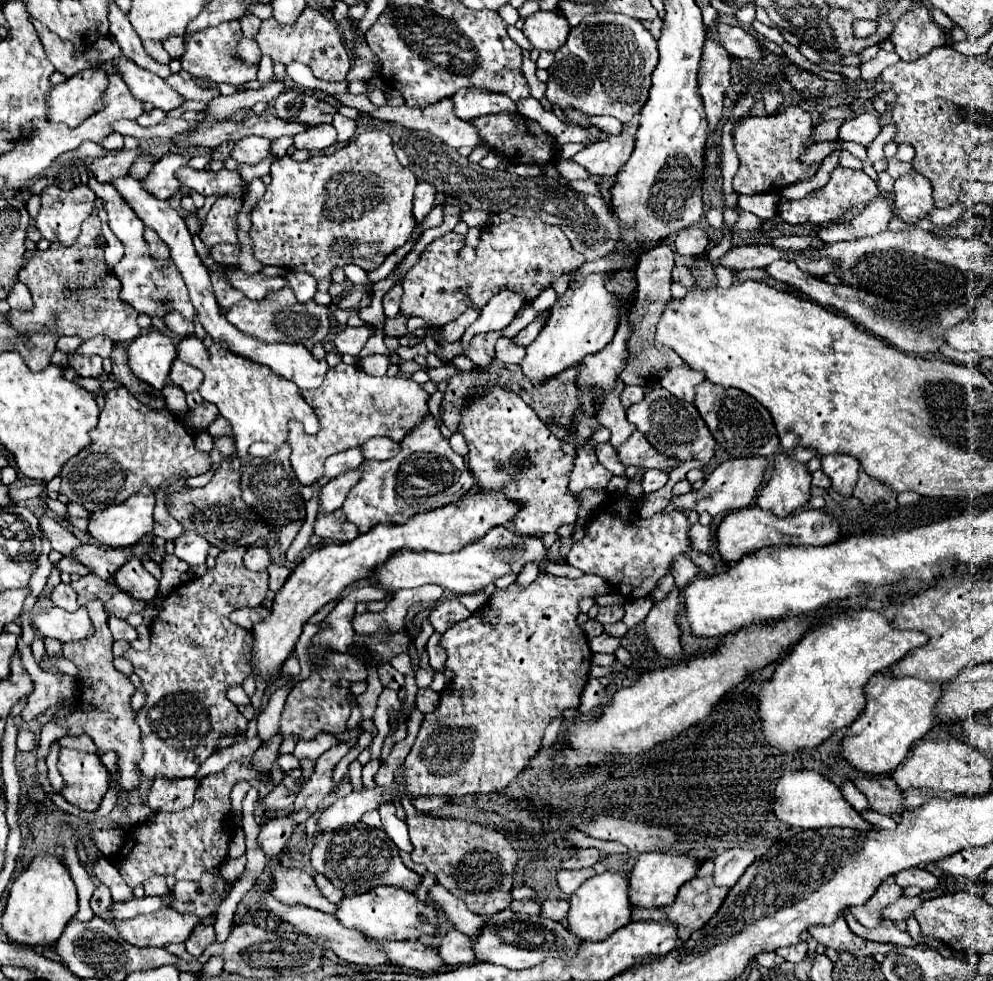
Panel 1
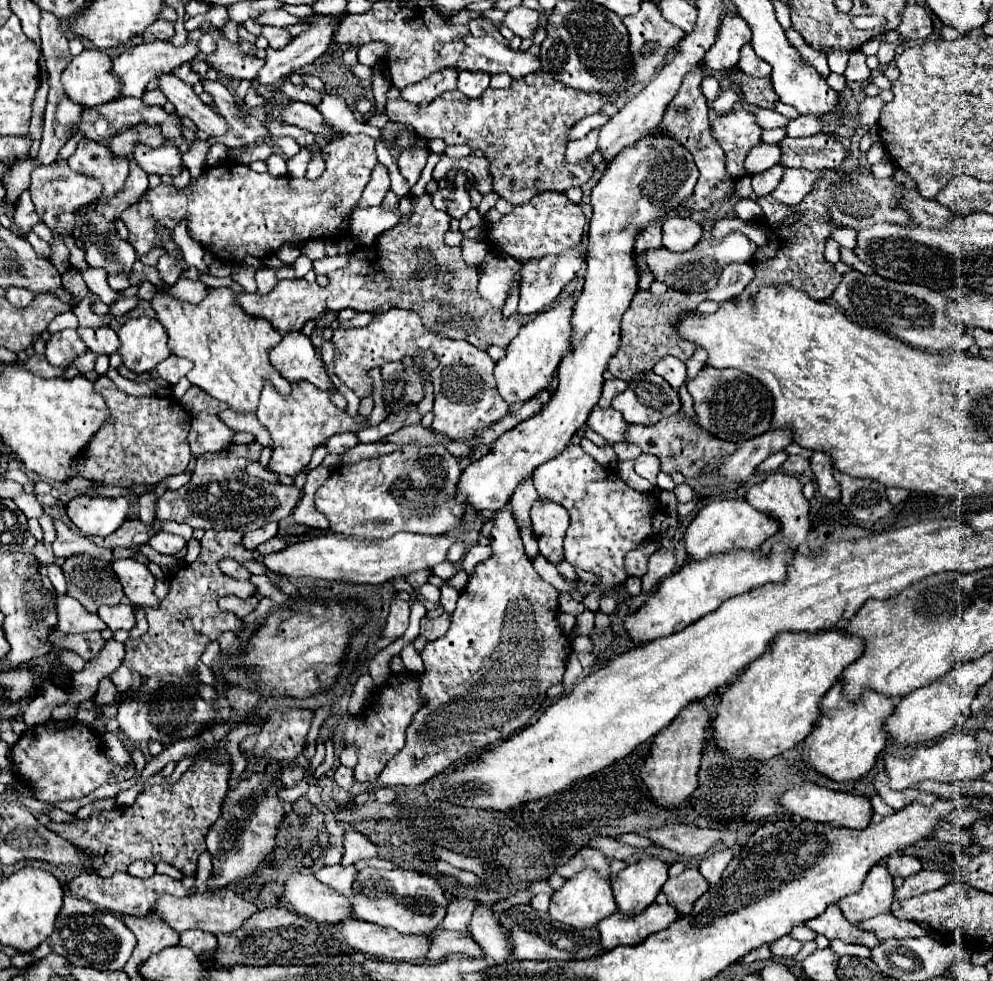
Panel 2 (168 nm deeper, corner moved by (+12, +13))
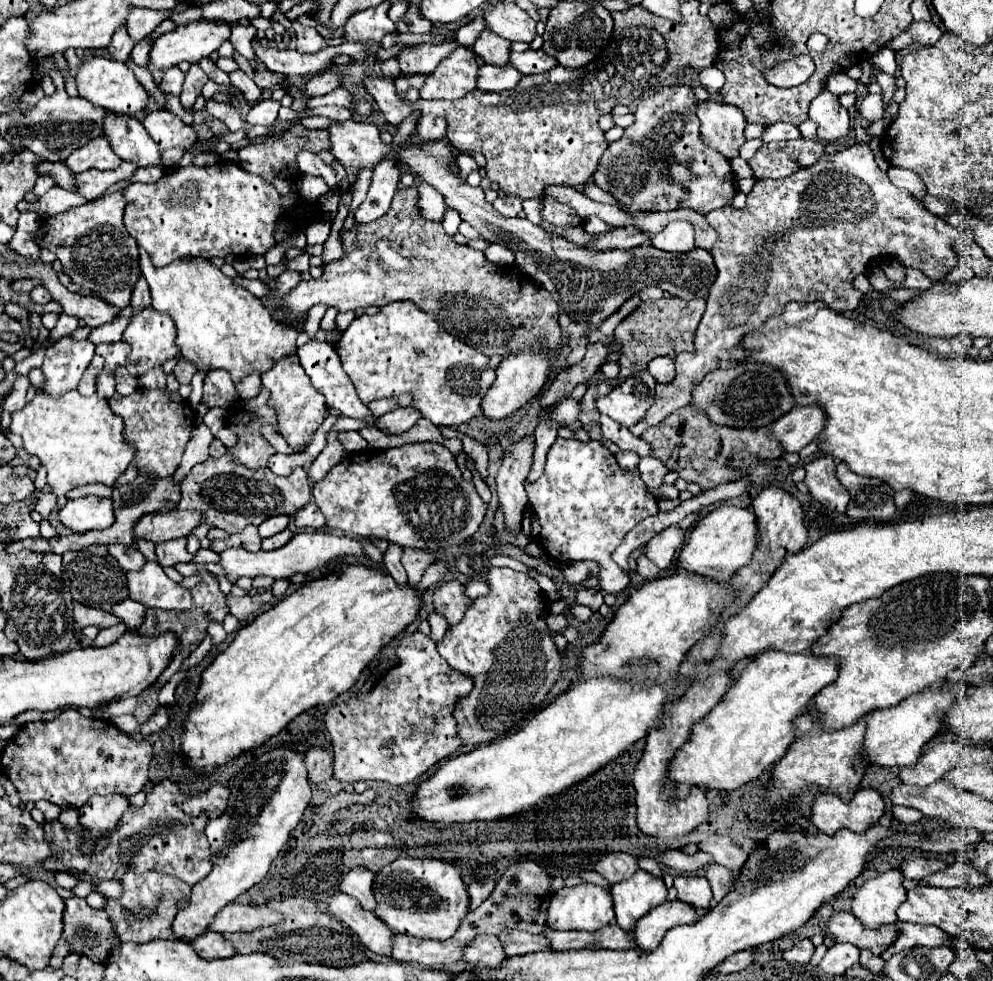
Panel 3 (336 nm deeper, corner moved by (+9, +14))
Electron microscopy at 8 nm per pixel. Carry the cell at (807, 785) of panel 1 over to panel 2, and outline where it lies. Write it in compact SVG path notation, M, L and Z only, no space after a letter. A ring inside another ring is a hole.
M800 782L794 784L790 790L786 790L780 798L780 804L802 818L814 820L814 822L832 822L834 826L846 826L846 828L866 828L872 820L872 806L866 796L854 796L846 792L832 792L824 786L818 786L814 782Z

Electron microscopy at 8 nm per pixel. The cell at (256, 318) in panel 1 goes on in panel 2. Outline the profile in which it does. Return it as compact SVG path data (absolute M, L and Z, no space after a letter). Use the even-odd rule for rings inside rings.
M430 194L414 198L414 214L408 220L402 220L392 230L382 232L376 240L376 248L358 248L350 264L344 270L330 272L330 284L326 288L320 288L318 284L308 284L302 280L280 280L278 286L272 288L272 292L260 296L260 294L248 294L240 292L236 294L238 306L254 316L268 320L280 334L302 330L308 320L322 318L324 310L344 310L354 308L358 312L370 312L370 314L384 314L390 308L404 308L414 310L428 332L448 336L452 340L466 340L474 344L476 348L486 350L490 344L498 344L506 348L512 338L518 334L518 330L534 316L520 316L512 314L508 320L502 320L502 314L492 310L490 304L486 304L478 292L478 272L470 268L462 256L460 248L444 244L444 232L448 230L450 216L446 212L440 212L432 206ZM416 248L430 248L434 252L434 262L446 270L452 270L456 278L448 284L436 282L436 278L428 276L424 282L412 280L412 272L420 268L420 260L416 258Z

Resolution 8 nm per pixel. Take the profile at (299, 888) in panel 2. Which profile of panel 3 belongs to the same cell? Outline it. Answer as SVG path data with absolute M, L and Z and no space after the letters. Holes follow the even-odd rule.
M337 893L329 905L331 915L349 925L365 947L369 947L373 953L391 957L391 945L395 935L387 925L383 925L383 921L379 921L379 917L375 917L375 913L365 911L353 897L345 893Z

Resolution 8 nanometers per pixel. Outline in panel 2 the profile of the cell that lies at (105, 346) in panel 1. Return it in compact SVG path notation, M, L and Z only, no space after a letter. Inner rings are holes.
M76 328L76 332L96 354L112 354L120 346L120 340L112 328Z

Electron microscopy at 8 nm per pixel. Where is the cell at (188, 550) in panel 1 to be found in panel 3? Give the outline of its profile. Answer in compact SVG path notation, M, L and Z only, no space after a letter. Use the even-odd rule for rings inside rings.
M175 539L155 545L155 555L161 567L173 567L179 563L189 563L193 559L193 555L187 553L185 549L185 539Z

